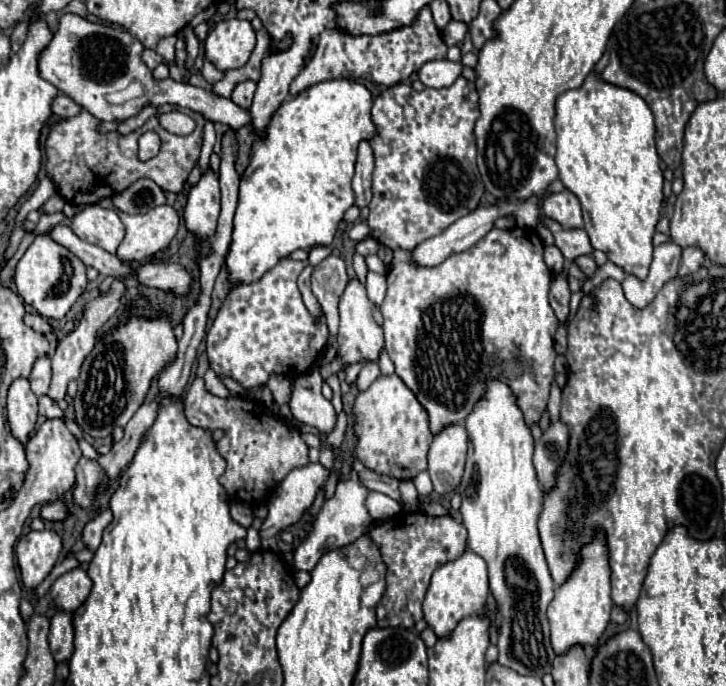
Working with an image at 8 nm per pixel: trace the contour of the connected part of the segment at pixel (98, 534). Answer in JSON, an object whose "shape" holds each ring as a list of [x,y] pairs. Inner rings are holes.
{"shape":[[[104,509],[90,523],[86,523],[86,527],[82,531],[82,539],[84,539],[84,543],[86,543],[88,549],[92,549],[92,551],[98,549],[98,545],[102,543],[102,533],[112,523],[112,519],[114,519],[112,517],[112,511],[110,509]]]}

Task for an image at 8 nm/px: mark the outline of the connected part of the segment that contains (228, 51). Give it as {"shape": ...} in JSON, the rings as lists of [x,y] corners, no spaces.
{"shape":[[[226,19],[216,23],[204,41],[206,59],[210,59],[220,71],[238,69],[254,51],[256,31],[246,19]]]}

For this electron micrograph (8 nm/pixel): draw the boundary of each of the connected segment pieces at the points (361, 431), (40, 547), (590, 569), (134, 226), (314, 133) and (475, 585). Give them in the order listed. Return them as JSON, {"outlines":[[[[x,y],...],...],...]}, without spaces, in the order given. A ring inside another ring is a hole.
{"outlines":[[[[382,375],[374,381],[374,385],[358,393],[352,415],[356,457],[364,463],[364,467],[398,481],[410,481],[418,473],[426,471],[426,453],[432,443],[428,413],[398,375]]],[[[52,529],[30,531],[26,537],[20,537],[16,545],[16,555],[24,585],[28,589],[40,585],[54,569],[60,553],[62,553],[62,539]]],[[[602,537],[592,541],[582,549],[582,565],[574,569],[574,577],[566,581],[566,585],[556,587],[556,597],[548,609],[548,621],[552,631],[552,647],[556,655],[568,653],[574,645],[580,647],[596,647],[608,627],[612,611],[610,599],[610,567],[606,557],[606,547]]],[[[170,205],[154,207],[144,215],[130,215],[118,209],[116,213],[126,227],[126,237],[120,243],[116,255],[128,263],[142,263],[158,255],[164,247],[170,245],[180,227],[180,217]]],[[[328,79],[304,89],[296,99],[282,103],[274,113],[268,135],[252,147],[252,157],[240,181],[238,209],[234,215],[232,245],[226,259],[232,283],[258,281],[270,267],[286,259],[296,249],[330,245],[344,213],[354,205],[352,177],[358,145],[372,141],[376,125],[372,121],[372,93],[358,81]]],[[[464,551],[462,557],[458,557],[456,561],[444,563],[434,571],[432,583],[430,583],[428,593],[424,597],[424,603],[422,603],[424,621],[436,633],[438,639],[448,639],[452,635],[454,627],[462,619],[486,613],[488,595],[490,595],[490,589],[488,589],[486,563],[482,561],[482,557],[478,557],[470,551]]]]}

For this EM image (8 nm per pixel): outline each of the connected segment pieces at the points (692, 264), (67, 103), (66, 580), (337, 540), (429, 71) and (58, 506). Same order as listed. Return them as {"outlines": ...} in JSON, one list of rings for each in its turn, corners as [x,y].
{"outlines":[[[[694,247],[684,249],[682,259],[680,259],[680,267],[678,267],[678,277],[686,277],[686,275],[698,271],[702,261],[704,261],[704,253],[700,249],[694,249]]],[[[58,95],[56,97],[56,101],[52,103],[52,113],[56,115],[56,117],[60,117],[60,119],[70,119],[70,117],[76,117],[78,113],[82,113],[82,107],[74,101],[74,99],[70,99],[68,95]]],[[[72,569],[60,575],[50,587],[54,603],[64,611],[76,611],[92,591],[92,581],[84,569]]],[[[350,471],[350,475],[338,483],[336,493],[332,499],[328,499],[320,513],[316,515],[316,521],[312,525],[310,535],[294,549],[294,567],[300,571],[312,571],[316,567],[316,563],[320,561],[320,557],[330,551],[330,549],[338,549],[338,547],[346,547],[350,543],[354,543],[360,535],[364,535],[368,531],[368,527],[372,525],[372,517],[364,507],[364,499],[366,499],[366,487],[360,485],[358,477],[354,471]]],[[[442,59],[442,61],[428,61],[426,65],[422,65],[422,69],[418,71],[418,77],[426,87],[440,89],[440,87],[454,85],[460,73],[462,73],[462,63],[458,61],[452,63],[448,59]]],[[[56,501],[52,505],[42,507],[42,519],[48,521],[64,521],[68,517],[68,507],[64,501]]]]}

